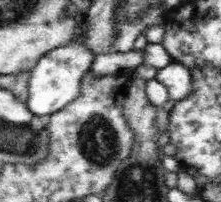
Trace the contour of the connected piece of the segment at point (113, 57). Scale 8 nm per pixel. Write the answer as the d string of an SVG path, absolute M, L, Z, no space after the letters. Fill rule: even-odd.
M145 49L101 53L95 56L90 72L94 77L125 73L143 64L143 59L145 59Z

